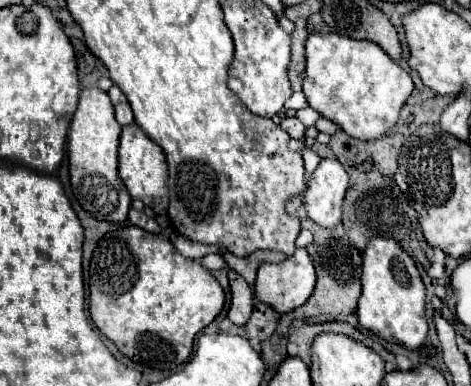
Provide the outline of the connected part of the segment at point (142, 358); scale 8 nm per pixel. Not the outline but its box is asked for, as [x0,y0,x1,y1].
[90,226,224,370]

